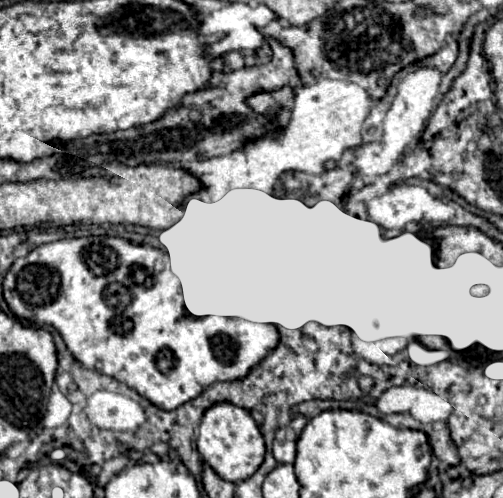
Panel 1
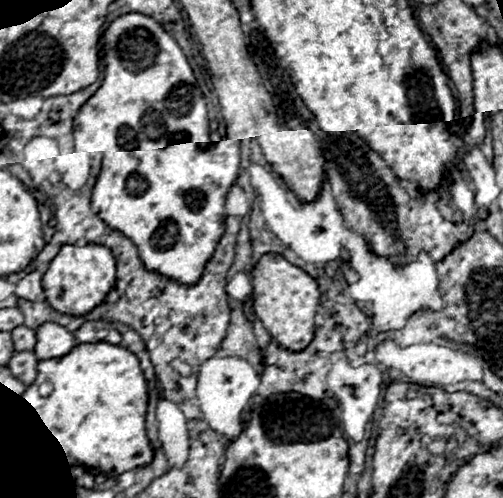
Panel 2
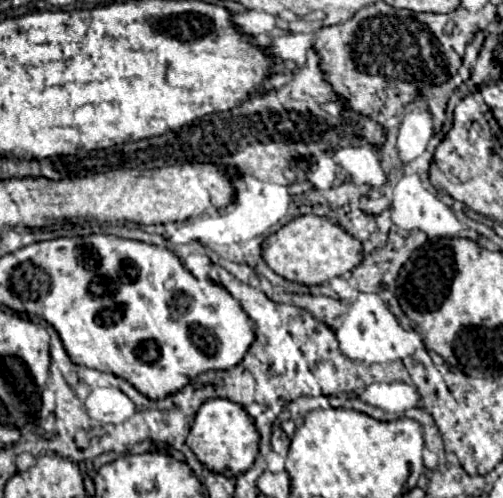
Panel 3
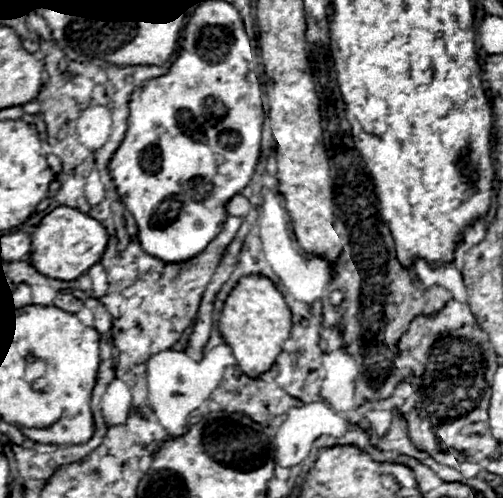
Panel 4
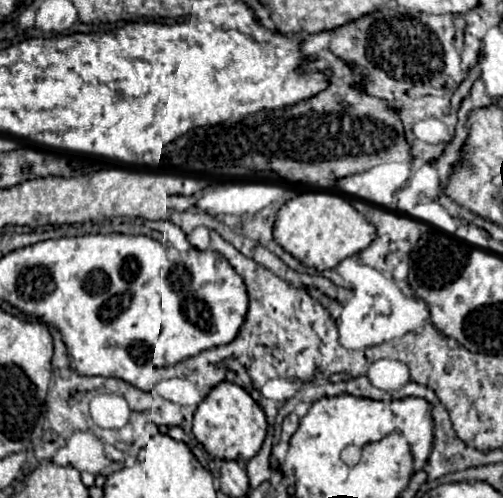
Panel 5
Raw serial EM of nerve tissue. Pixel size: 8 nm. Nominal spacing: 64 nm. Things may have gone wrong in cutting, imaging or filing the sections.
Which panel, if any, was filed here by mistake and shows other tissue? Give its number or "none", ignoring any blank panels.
none

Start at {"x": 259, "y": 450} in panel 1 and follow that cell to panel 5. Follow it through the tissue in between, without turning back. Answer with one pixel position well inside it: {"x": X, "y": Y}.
{"x": 230, "y": 425}

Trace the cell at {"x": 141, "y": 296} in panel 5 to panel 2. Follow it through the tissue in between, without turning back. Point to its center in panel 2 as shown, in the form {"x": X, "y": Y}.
{"x": 171, "y": 155}

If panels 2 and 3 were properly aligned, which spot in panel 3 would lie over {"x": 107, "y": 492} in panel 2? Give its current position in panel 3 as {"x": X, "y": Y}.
{"x": 434, "y": 477}

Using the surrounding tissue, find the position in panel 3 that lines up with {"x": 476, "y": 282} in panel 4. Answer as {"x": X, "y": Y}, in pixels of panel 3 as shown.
{"x": 307, "y": 22}

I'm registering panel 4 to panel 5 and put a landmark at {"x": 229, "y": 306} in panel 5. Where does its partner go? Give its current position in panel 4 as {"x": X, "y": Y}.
{"x": 177, "y": 237}

